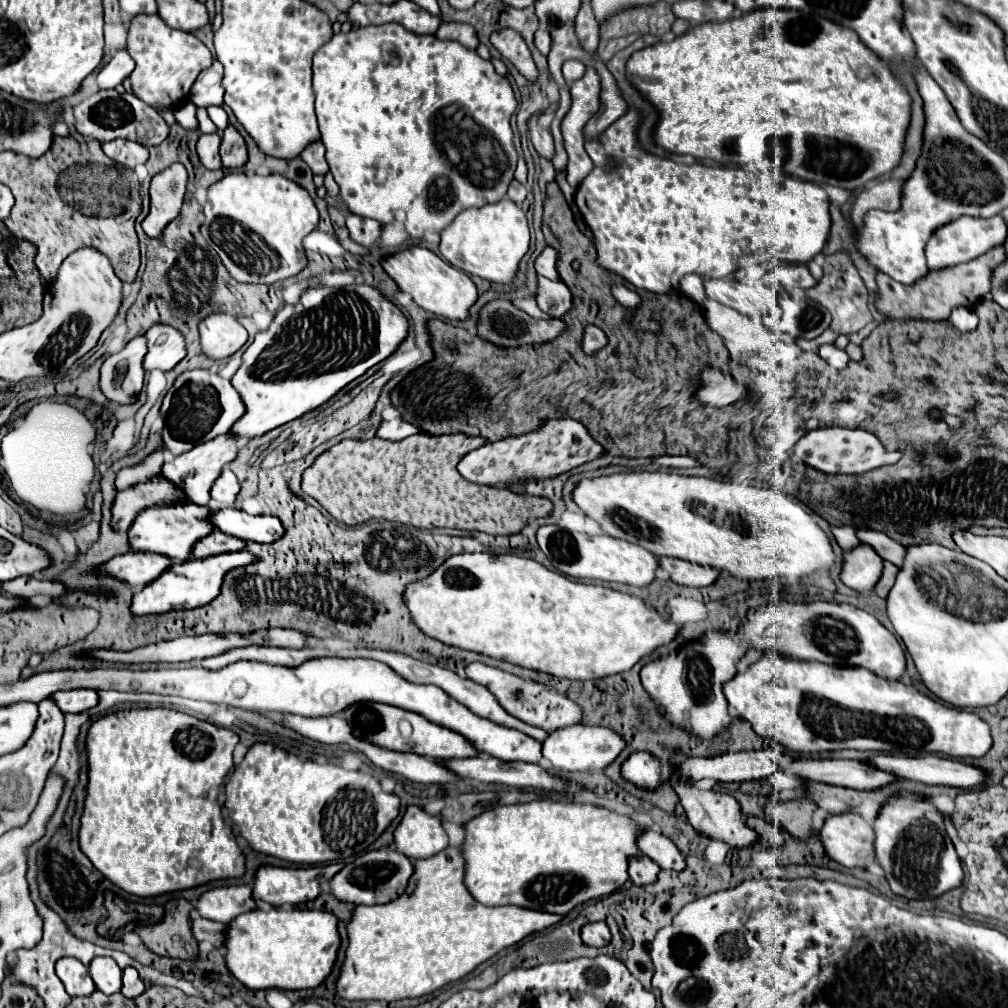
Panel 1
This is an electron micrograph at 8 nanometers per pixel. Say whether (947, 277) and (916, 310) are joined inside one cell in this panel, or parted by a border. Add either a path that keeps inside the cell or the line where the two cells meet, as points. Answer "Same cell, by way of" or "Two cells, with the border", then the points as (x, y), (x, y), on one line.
Same cell, by way of (916, 289)

